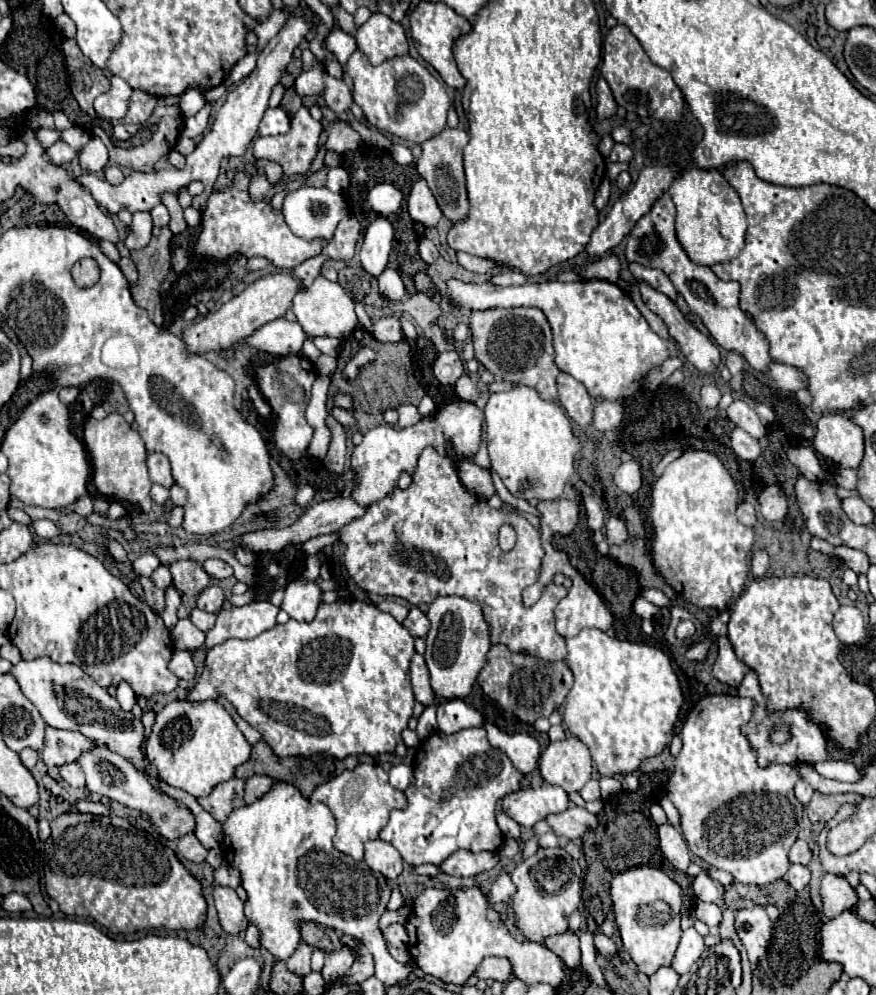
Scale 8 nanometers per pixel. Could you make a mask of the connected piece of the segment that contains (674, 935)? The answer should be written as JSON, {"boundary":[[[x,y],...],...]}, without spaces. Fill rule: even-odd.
{"boundary":[[[639,866],[613,876],[611,900],[623,946],[637,964],[637,972],[653,976],[661,966],[671,966],[681,938],[679,912],[683,892],[679,884],[663,874],[659,868]]]}

